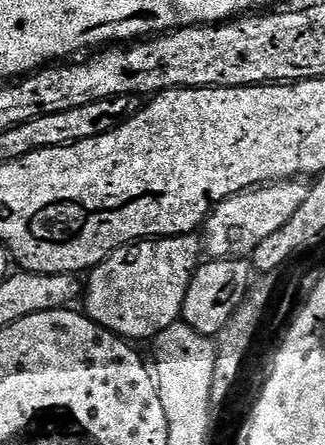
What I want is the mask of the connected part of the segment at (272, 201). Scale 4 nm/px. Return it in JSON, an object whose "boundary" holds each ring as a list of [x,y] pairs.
{"boundary":[[[275,181],[270,185],[242,191],[239,195],[229,197],[215,206],[210,219],[205,224],[205,251],[211,259],[241,259],[254,256],[257,245],[265,241],[272,233],[277,233],[301,205],[309,190],[303,181]]]}

